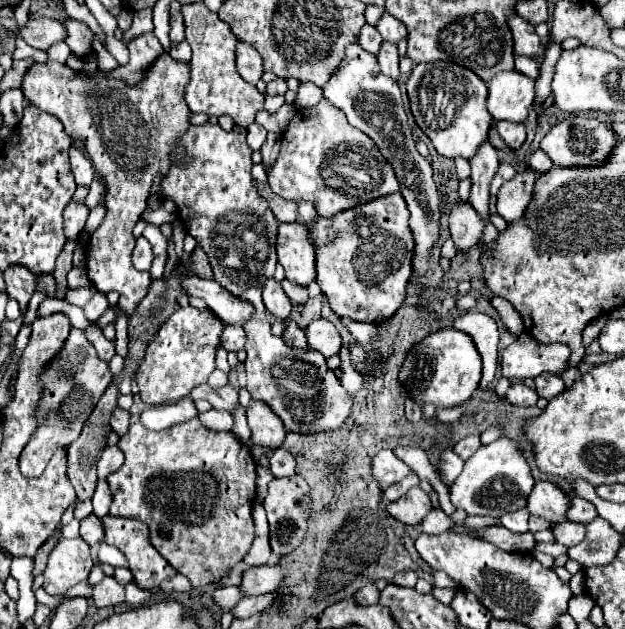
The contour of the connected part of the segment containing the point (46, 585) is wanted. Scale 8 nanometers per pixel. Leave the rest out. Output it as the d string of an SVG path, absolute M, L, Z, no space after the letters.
M61 538L49 554L47 568L43 572L43 590L47 594L65 594L71 586L87 580L93 568L89 546L81 540Z

